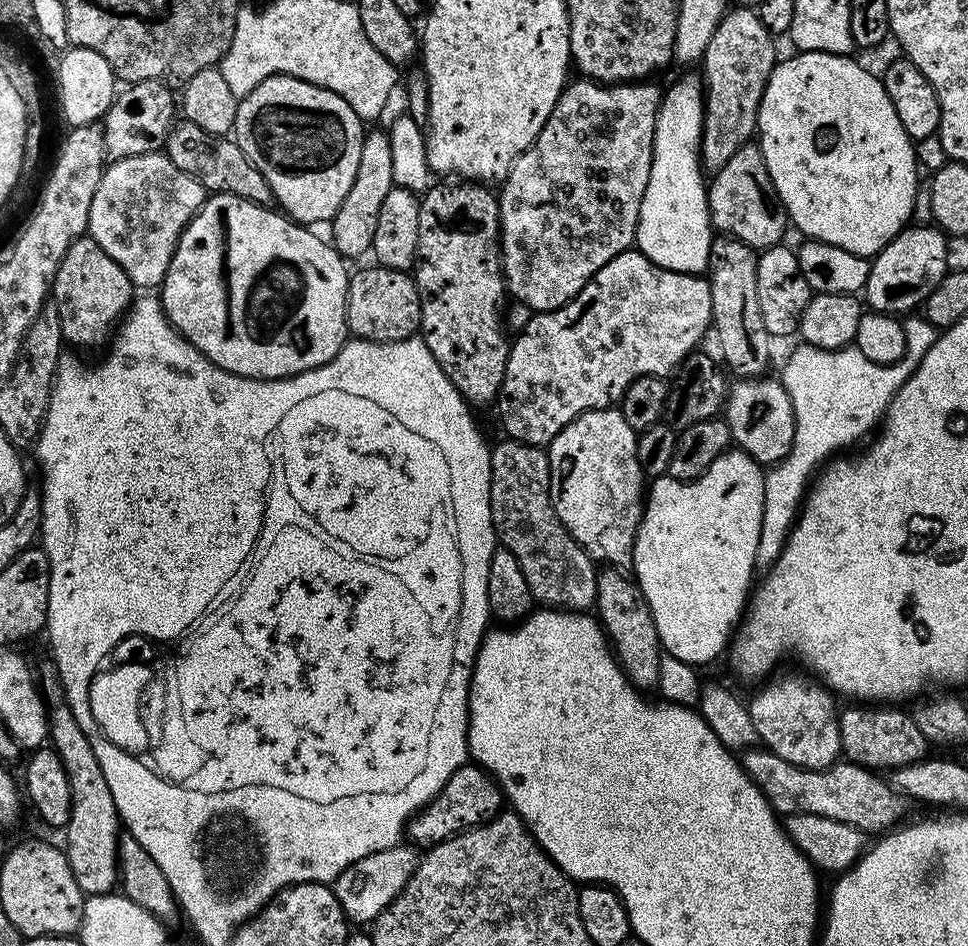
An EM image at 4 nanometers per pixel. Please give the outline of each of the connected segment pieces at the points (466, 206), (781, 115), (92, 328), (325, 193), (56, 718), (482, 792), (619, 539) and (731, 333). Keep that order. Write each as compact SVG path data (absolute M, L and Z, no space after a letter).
M479 182L433 183L420 196L418 210L418 250L414 265L414 279L418 286L422 318L419 337L430 346L434 362L450 378L469 405L488 404L500 395L506 374L510 347L504 337L506 324L502 319L500 303L506 300L504 273L500 267L500 201L491 187Z
M796 52L789 60L781 59L766 82L766 90L762 94L762 102L756 119L755 135L762 150L762 158L766 160L766 170L770 170L770 178L776 187L776 197L788 212L788 219L793 229L805 232L805 237L821 240L827 244L838 246L855 256L871 258L882 251L894 237L911 221L918 179L916 170L916 145L902 130L902 121L894 111L894 102L890 102L890 94L886 94L883 79L872 72L867 72L851 55L839 56L825 52Z
M87 234L66 250L50 289L51 303L56 305L62 334L69 345L103 345L113 335L133 299L134 285L126 270Z
M293 76L266 78L254 86L250 94L239 97L236 106L236 145L250 158L262 178L266 178L275 203L280 203L279 207L296 223L305 226L331 221L338 206L342 206L342 198L346 198L350 186L354 186L354 174L358 174L358 157L362 154L365 135L365 125L360 116L350 110L346 98Z
M57 702L56 705L53 703L49 707L48 740L51 747L55 748L58 758L62 758L62 766L66 766L70 778L72 813L66 829L66 835L68 835L66 851L70 870L78 886L88 896L111 893L118 884L118 831L116 832L116 827L119 829L122 821L116 814L110 786L106 786L106 778L102 778L98 758L94 758L94 746L90 746L90 738L82 734L82 726L78 726L74 714L70 714L68 704Z
M466 762L461 768L454 770L454 774L450 774L446 786L442 786L439 794L409 819L406 825L406 836L416 846L441 844L451 836L467 832L478 824L488 823L501 811L501 808L502 793L499 784L483 768L475 763Z
M619 407L595 408L592 412L583 412L578 418L571 420L546 446L548 454L548 473L550 474L550 498L552 499L554 510L558 514L560 521L566 526L568 533L574 538L574 542L578 542L578 546L582 546L582 550L586 550L586 554L591 560L599 562L604 566L631 565L634 542L636 541L636 535L640 529L640 520L644 517L646 477L642 466L638 466L638 454L636 453L637 435L637 432L626 423L626 418L622 418Z
M717 235L712 242L706 279L710 286L712 307L711 327L720 343L720 352L727 371L736 378L760 378L768 368L772 356L773 337L762 323L762 309L758 307L757 249L746 246L732 236Z

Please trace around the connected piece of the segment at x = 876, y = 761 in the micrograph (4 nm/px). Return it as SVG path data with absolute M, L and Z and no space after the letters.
M852 706L839 713L840 717L840 751L843 759L849 764L861 764L869 770L891 770L917 764L929 755L930 743L922 731L915 726L914 718L900 706Z

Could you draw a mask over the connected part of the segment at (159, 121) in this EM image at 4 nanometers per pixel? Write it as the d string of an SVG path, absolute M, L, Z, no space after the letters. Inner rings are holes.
M163 80L134 82L121 87L102 117L104 154L109 161L159 152L168 143L168 132L178 116L178 100Z

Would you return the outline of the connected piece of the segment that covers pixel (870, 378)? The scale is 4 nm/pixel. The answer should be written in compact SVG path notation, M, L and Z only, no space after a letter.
M921 315L905 317L902 326L906 354L894 364L871 362L855 346L830 349L810 347L806 343L798 345L787 358L780 381L794 406L794 443L786 458L765 471L762 530L755 550L756 571L767 571L780 556L815 472L834 450L850 445L883 419L894 394L909 380L936 341L938 330Z

